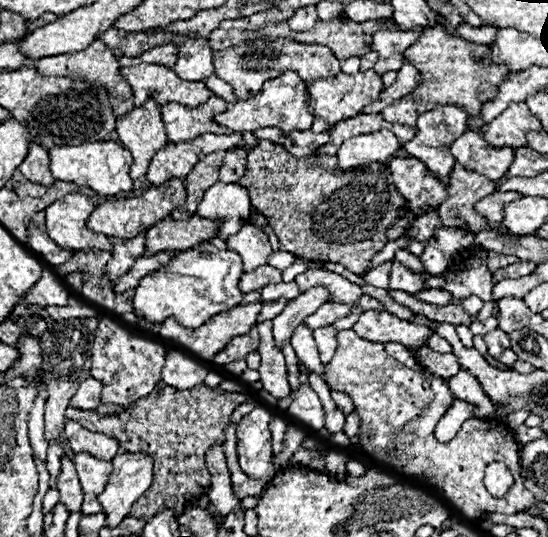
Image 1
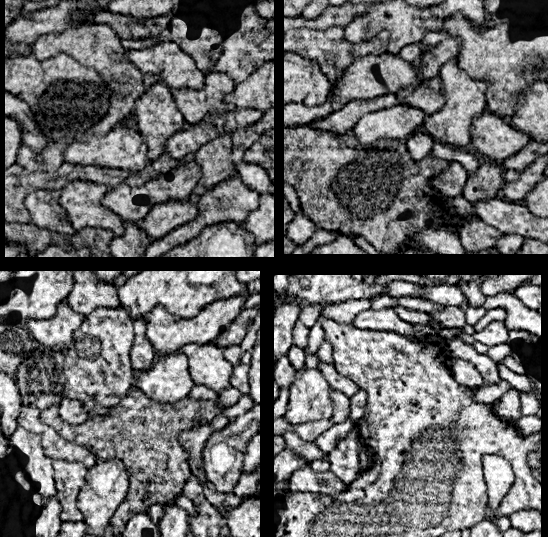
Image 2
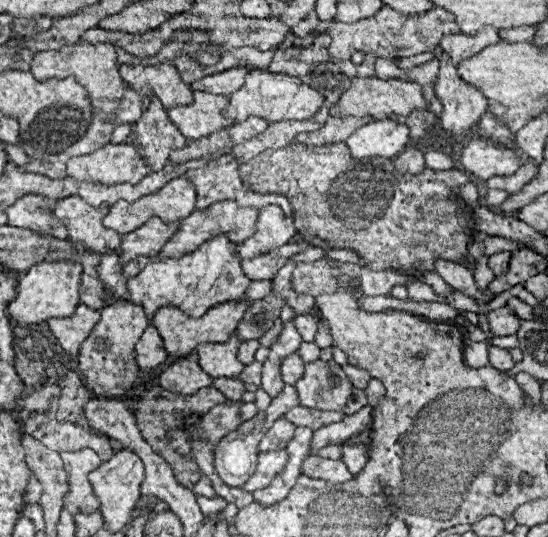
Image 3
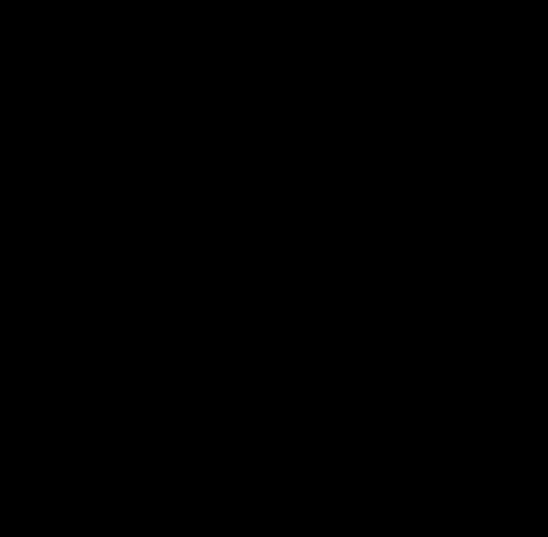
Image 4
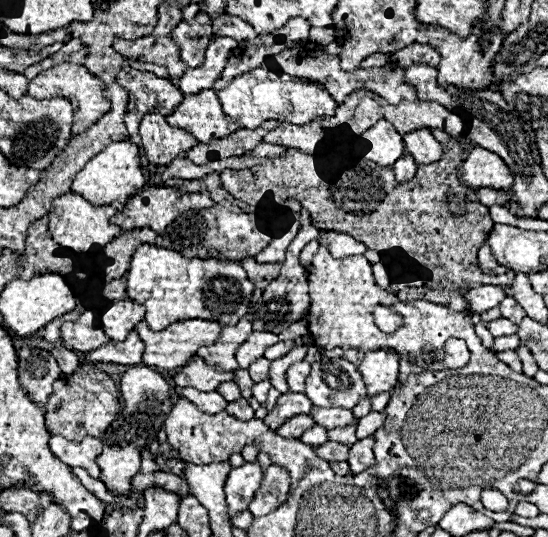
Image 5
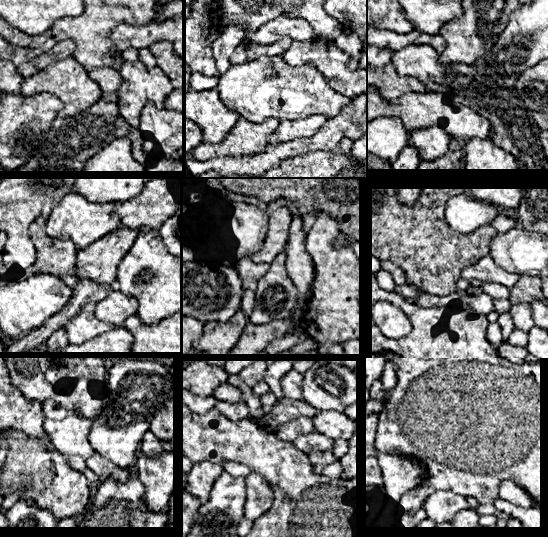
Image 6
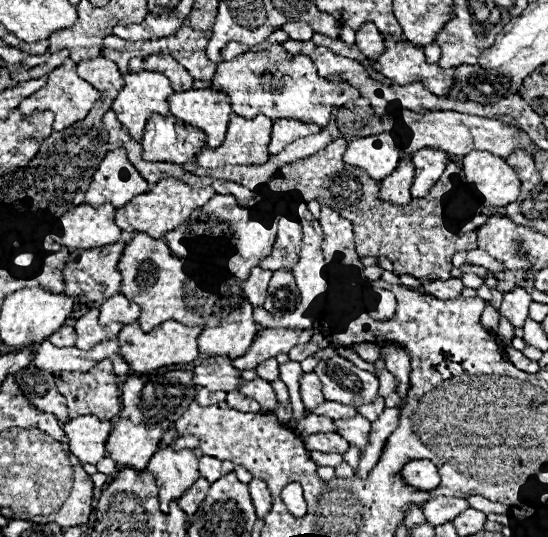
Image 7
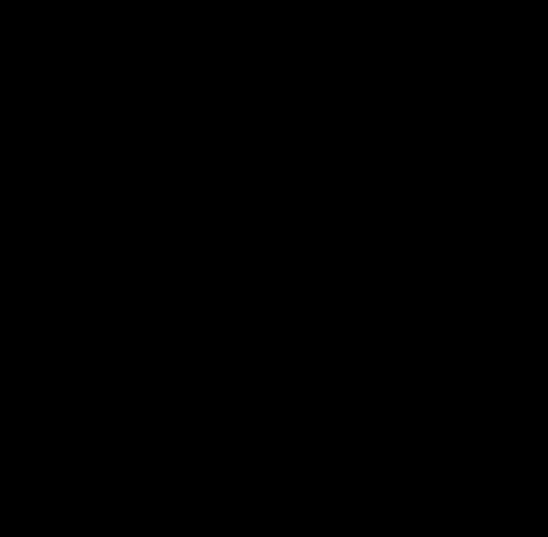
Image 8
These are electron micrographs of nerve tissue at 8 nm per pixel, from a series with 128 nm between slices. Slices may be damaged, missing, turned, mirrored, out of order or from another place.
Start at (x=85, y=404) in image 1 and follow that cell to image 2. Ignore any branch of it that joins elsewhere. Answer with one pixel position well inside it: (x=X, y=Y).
(x=73, y=412)

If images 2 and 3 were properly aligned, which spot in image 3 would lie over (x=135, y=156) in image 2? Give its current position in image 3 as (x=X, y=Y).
(x=130, y=168)

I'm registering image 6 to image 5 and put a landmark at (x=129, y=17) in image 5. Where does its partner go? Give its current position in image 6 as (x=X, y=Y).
(x=128, y=9)

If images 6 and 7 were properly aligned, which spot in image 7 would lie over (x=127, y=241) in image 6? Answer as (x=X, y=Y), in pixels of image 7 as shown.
(x=130, y=247)

